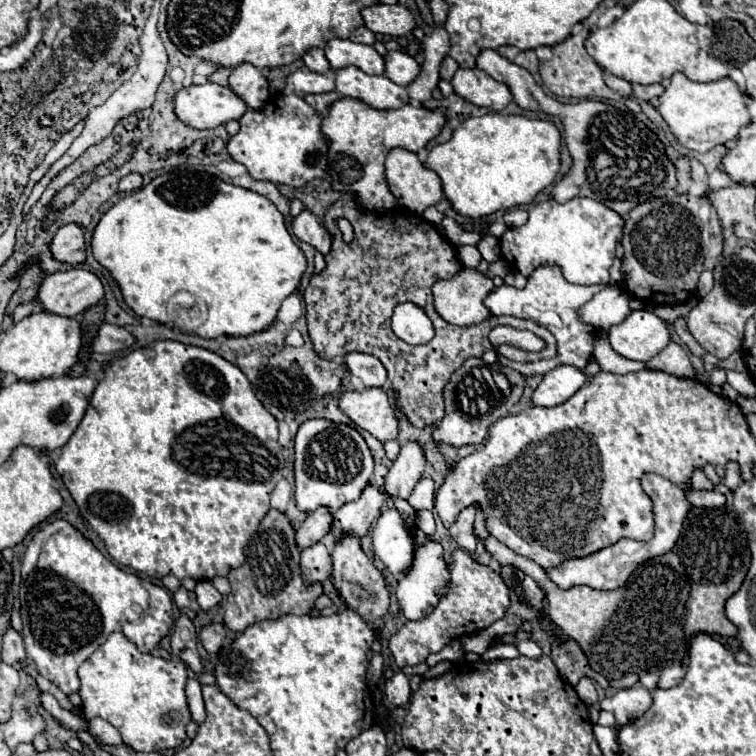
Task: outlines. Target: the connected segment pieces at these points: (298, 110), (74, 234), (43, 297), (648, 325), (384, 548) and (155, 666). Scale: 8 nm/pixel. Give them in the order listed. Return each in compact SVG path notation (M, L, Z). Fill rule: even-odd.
M295 94L271 102L273 104L265 104L263 110L247 110L241 116L241 130L227 142L229 156L243 164L255 180L263 182L299 188L313 178L325 176L327 140L319 130L321 118L301 96Z
M65 224L53 236L49 250L57 262L65 262L69 266L77 266L85 262L85 240L83 228L77 224Z
M65 270L47 274L39 286L37 300L49 314L75 318L103 298L101 280L87 270Z
M647 310L631 312L607 332L611 348L629 360L647 362L669 344L669 326Z
M385 510L381 514L381 518L377 520L377 524L373 526L373 550L375 554L383 560L383 564L391 570L391 574L395 576L401 576L413 562L413 538L409 534L409 530L403 528L403 522L397 514L397 510Z
M113 632L107 642L79 666L83 716L99 716L111 722L123 742L137 752L159 752L177 748L185 740L185 726L191 720L185 700L187 668L181 660L165 660L143 654L121 632Z

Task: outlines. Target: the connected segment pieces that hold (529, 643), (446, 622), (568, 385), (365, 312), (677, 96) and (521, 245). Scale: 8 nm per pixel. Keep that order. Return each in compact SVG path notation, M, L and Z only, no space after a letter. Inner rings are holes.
M521 640L521 642L515 642L515 646L517 646L519 654L523 654L523 656L527 656L531 660L539 660L541 654L543 654L541 648L533 640Z
M463 548L451 552L451 558L447 560L447 570L449 570L449 588L445 594L441 594L437 608L419 622L407 622L389 640L389 650L399 668L407 664L409 666L421 664L429 654L439 652L451 640L485 630L495 620L503 618L503 612L509 606L509 590L501 580L501 576L493 572L489 566L471 560L471 554L465 552Z
M559 366L543 376L541 384L531 394L531 406L553 408L569 400L583 384L587 376L575 366Z
M343 194L323 216L323 226L331 234L331 252L325 256L325 270L315 274L303 292L307 308L307 330L313 342L313 350L319 354L319 358L333 360L335 356L343 356L347 352L367 352L377 356L389 374L387 378L397 394L397 406L413 426L423 428L443 420L441 390L447 384L447 378L467 358L479 358L485 350L493 348L487 336L495 326L503 324L531 330L547 344L541 352L523 352L513 346L499 346L497 354L509 360L537 362L557 356L557 342L553 334L531 320L491 316L477 326L461 328L439 318L433 310L431 286L441 278L451 278L461 268L455 258L455 250L443 240L435 226L425 222L421 216L403 210L401 206L387 212L365 212L369 210L359 208L351 194ZM339 216L353 224L355 236L351 244L341 240L341 232L335 226ZM401 302L413 302L425 310L435 328L431 342L423 346L411 346L391 332L391 314Z
M679 72L669 78L665 92L659 96L657 110L671 128L677 142L695 152L707 152L717 144L725 144L727 140L735 138L739 128L751 120L743 104L743 92L733 80L723 78L717 82L699 84L687 80Z
M577 196L565 204L557 204L555 200L533 204L529 208L527 224L521 228L509 228L505 236L513 236L513 268L519 270L523 276L529 276L539 266L559 266L567 282L579 286L593 286L593 284L609 284L609 268L613 264L615 244L621 236L621 230L623 220L619 214L615 214L601 202Z

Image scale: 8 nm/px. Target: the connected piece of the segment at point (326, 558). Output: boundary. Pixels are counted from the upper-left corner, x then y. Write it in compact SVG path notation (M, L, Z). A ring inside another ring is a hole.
M321 542L301 552L301 576L305 584L323 582L329 574L331 574L331 556Z

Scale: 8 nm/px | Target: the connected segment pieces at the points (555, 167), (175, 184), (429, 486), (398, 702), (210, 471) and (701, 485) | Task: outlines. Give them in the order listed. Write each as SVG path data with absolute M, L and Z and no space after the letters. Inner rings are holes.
M499 112L469 116L447 142L429 150L423 166L441 178L443 194L457 214L481 218L497 210L529 204L537 192L547 188L559 172L559 142L561 134L553 122Z
M177 170L177 172L169 172L169 174L161 174L157 176L151 184L127 194L125 198L121 198L119 202L115 202L99 220L99 224L95 226L93 230L93 238L91 238L91 250L93 250L93 256L95 260L107 268L111 272L111 276L115 278L115 282L119 284L121 288L121 294L123 294L123 300L125 304L137 314L137 316L145 316L145 318L151 318L155 322L161 322L165 326L171 326L171 318L167 314L167 302L173 294L177 292L181 293L180 299L177 301L185 301L185 312L177 310L177 314L184 323L184 331L188 333L194 333L203 338L219 338L219 336L249 336L249 334L255 334L255 332L261 332L265 330L267 326L271 326L275 322L275 316L277 316L277 310L281 306L281 302L291 296L297 286L299 286L299 280L307 268L307 262L305 262L305 256L303 252L299 250L299 246L293 242L291 234L287 232L285 228L285 222L283 222L283 216L279 214L279 210L261 194L257 192L251 192L251 190L245 190L245 188L239 188L239 186L233 186L229 182L223 182L221 178L213 176L213 174L207 174L207 172L189 172L189 170Z
M421 478L413 490L413 494L407 498L407 502L411 504L413 510L421 510L433 508L433 480L431 478Z
M403 672L393 674L393 678L389 678L385 682L385 698L387 702L391 702L393 706L403 706L409 698L411 698L411 688L409 688L409 678Z
M157 340L143 348L133 348L127 356L113 358L103 368L103 378L97 382L87 412L69 442L63 446L55 468L63 478L67 490L71 492L75 504L79 506L81 516L105 542L105 548L113 560L123 566L131 566L135 572L147 574L151 578L163 578L167 574L173 574L179 580L185 576L193 580L213 580L215 576L227 576L231 568L239 568L243 564L245 546L255 534L259 520L269 510L269 496L275 484L283 478L281 470L285 458L287 450L281 448L277 442L277 420L257 400L247 376L235 364L205 348L187 346L173 340Z
M701 468L693 470L693 474L689 478L689 484L691 484L691 488L697 488L697 490L713 490L713 484L707 480L707 476L703 474Z

